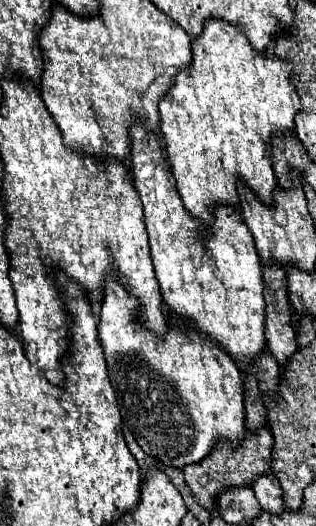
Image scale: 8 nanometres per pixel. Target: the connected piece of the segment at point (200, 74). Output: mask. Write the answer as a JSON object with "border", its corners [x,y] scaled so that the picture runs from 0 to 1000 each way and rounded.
{"border":[[[703,34],[646,42],[639,65],[608,76],[608,118],[595,133],[551,144],[532,179],[500,194],[519,281],[563,365],[608,411],[671,418],[671,388],[753,392],[753,335],[772,338],[829,384],[854,388],[854,373],[880,354],[854,312],[854,262],[867,251],[930,251],[930,221],[949,209],[949,186],[924,144],[930,129],[911,114],[880,110],[873,103],[810,99],[753,49]]]}

